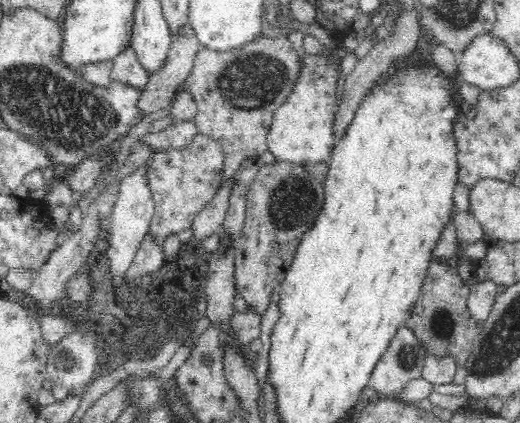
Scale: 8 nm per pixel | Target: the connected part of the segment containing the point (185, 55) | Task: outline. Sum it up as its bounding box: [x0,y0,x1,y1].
[138,21,201,115]

